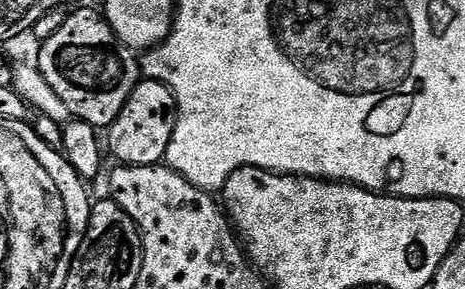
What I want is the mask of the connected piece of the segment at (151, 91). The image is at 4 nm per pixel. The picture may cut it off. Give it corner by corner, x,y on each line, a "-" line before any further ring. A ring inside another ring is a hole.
142,79
130,94
117,120
108,127
105,144
108,153
120,165
149,167
160,165
165,159
173,132
176,130
178,102
167,85
151,79

